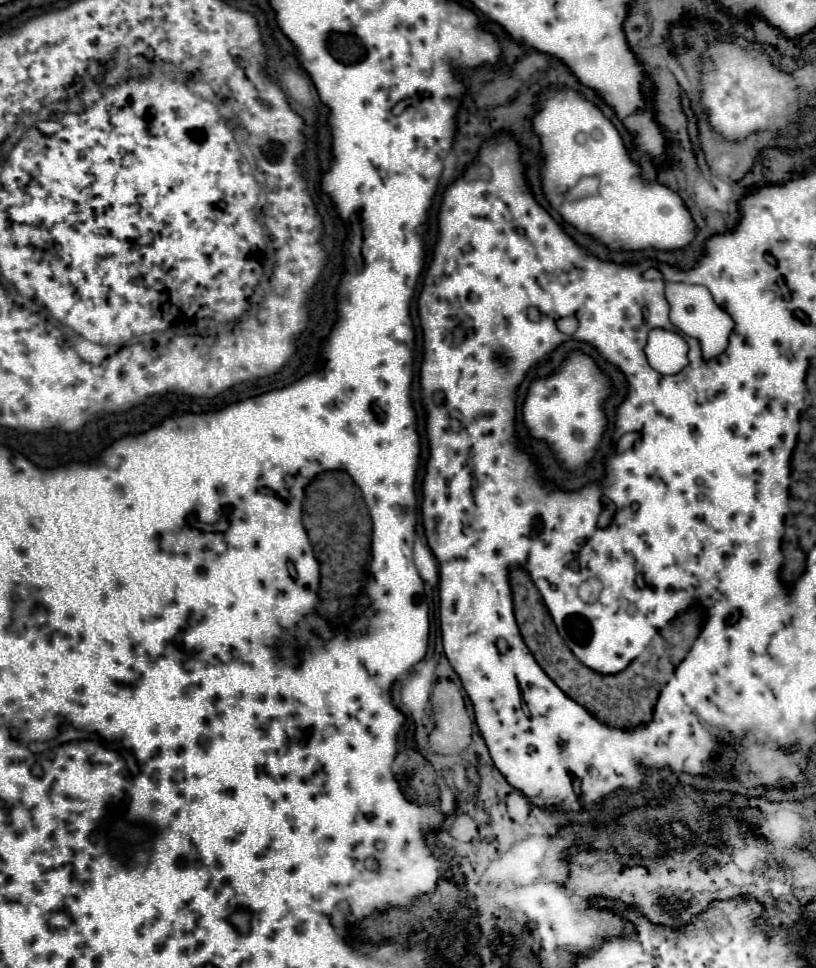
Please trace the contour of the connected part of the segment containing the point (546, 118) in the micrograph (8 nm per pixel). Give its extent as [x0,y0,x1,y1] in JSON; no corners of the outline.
[535,89,695,249]

